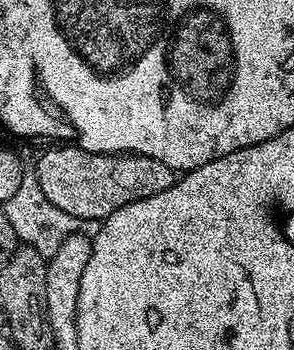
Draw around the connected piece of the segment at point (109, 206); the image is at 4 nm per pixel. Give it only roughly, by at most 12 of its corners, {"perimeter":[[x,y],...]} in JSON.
{"perimeter":[[50,146],[40,179],[66,212],[99,222],[168,190],[156,158]]}

